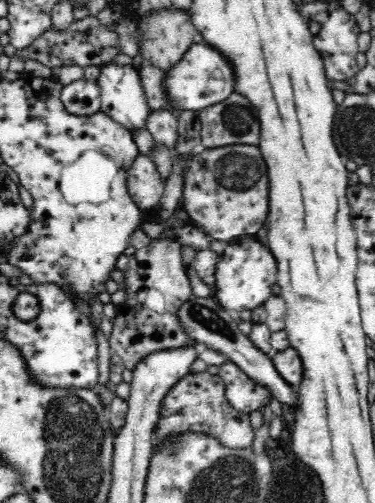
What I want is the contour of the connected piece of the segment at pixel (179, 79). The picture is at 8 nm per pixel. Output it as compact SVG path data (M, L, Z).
M192 44L183 57L174 63L165 74L165 94L171 108L177 111L201 111L225 102L235 91L235 72L228 59L210 45Z

